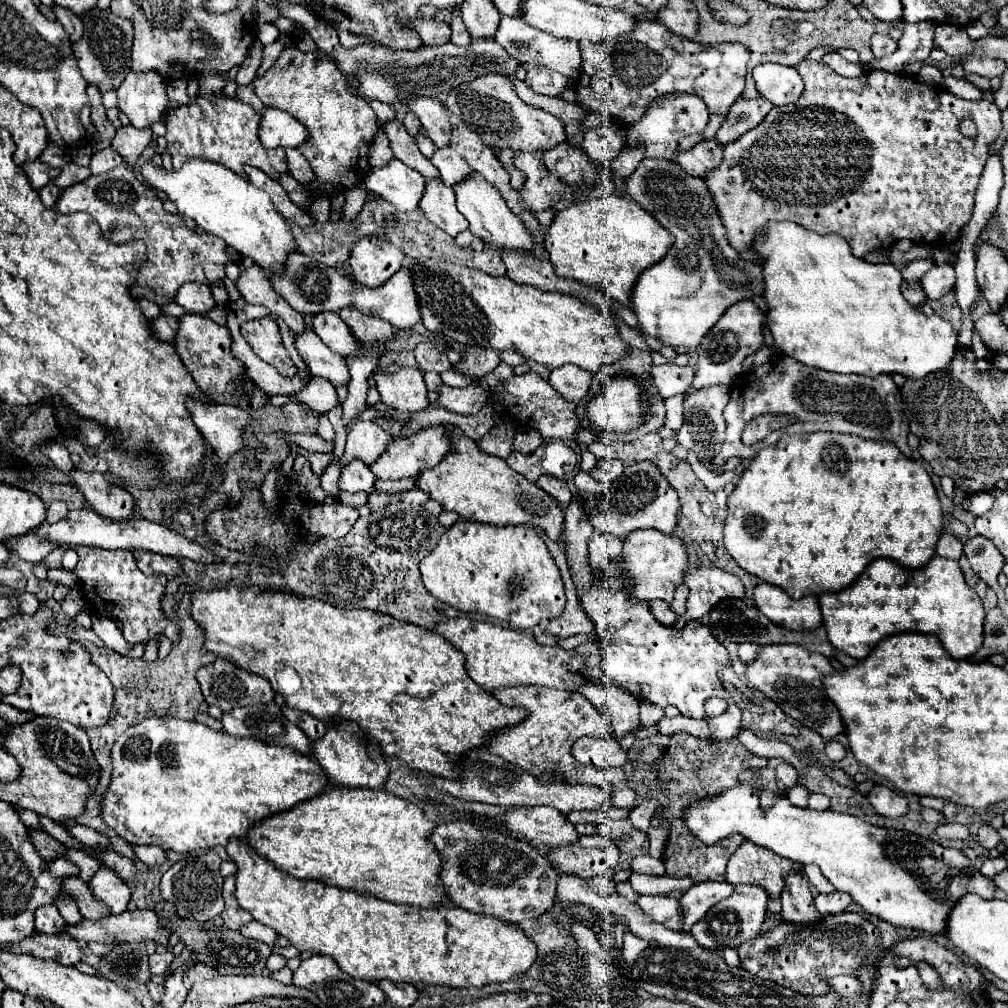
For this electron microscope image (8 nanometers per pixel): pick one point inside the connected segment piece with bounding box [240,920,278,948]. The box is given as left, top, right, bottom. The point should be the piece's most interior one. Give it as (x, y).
(255, 930)

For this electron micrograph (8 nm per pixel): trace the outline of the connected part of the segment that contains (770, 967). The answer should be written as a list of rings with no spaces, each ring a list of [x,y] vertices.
[[[840,912],[822,916],[806,930],[798,924],[780,922],[764,934],[744,942],[736,950],[740,956],[740,968],[746,968],[750,974],[768,978],[800,994],[824,996],[830,992],[830,984],[824,978],[856,974],[858,962],[862,962],[862,958],[868,956],[878,942],[880,930],[872,922],[862,918],[858,912]]]

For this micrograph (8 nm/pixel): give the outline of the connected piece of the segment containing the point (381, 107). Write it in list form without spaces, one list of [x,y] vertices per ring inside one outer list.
[[[368,98],[366,100],[368,104],[370,104],[370,108],[374,110],[376,116],[378,116],[378,122],[386,122],[386,120],[392,120],[392,118],[396,118],[396,112],[388,106],[388,104],[380,104],[380,102],[376,102],[374,98]]]

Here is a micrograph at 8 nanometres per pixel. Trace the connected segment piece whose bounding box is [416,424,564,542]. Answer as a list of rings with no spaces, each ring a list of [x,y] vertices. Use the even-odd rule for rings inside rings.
[[[442,424],[442,426],[446,426],[446,430],[450,430],[450,440],[454,442],[454,450],[450,450],[450,454],[446,454],[446,458],[438,464],[438,466],[434,466],[432,470],[424,470],[422,474],[418,474],[416,476],[416,488],[418,490],[422,490],[422,492],[426,492],[432,500],[436,500],[436,502],[440,502],[442,504],[442,508],[444,510],[450,510],[450,512],[456,512],[456,514],[460,514],[462,518],[466,518],[466,520],[474,520],[474,522],[484,522],[484,524],[530,524],[530,526],[540,526],[540,528],[544,528],[546,530],[546,534],[550,536],[550,538],[554,538],[556,542],[560,542],[560,530],[562,530],[562,526],[564,526],[564,514],[562,514],[562,508],[554,502],[554,498],[550,498],[548,494],[544,494],[544,490],[540,490],[534,482],[528,482],[522,474],[518,474],[518,472],[514,472],[508,464],[506,464],[506,460],[504,458],[498,458],[498,456],[492,456],[492,454],[486,454],[486,452],[482,452],[480,450],[480,446],[474,442],[474,440],[470,440],[470,438],[466,438],[464,434],[462,434],[462,430],[458,430],[458,426],[448,426],[448,424]]]

